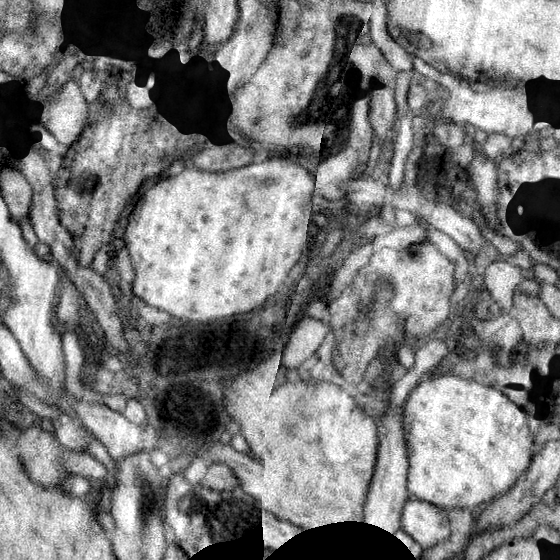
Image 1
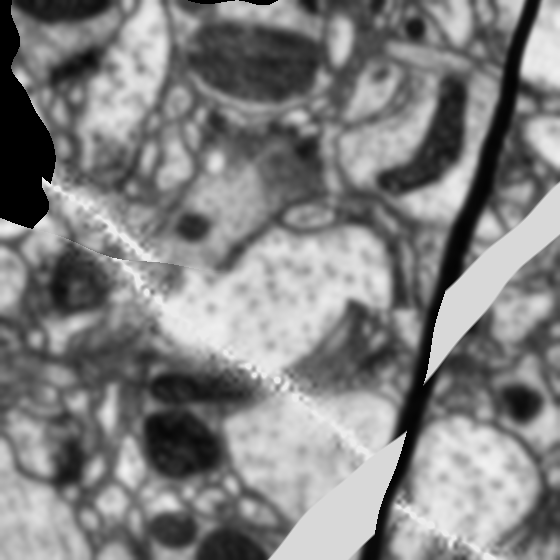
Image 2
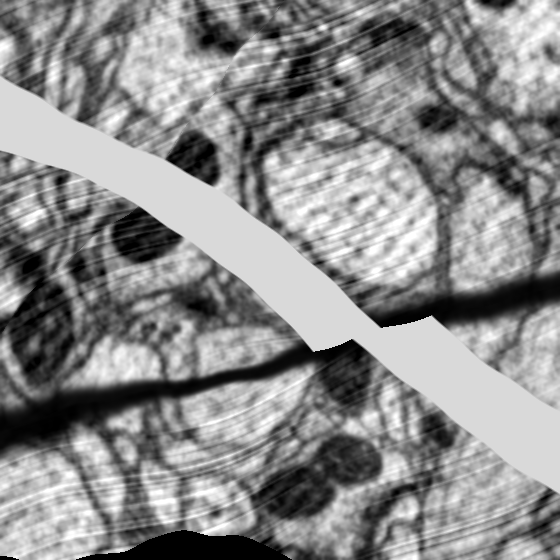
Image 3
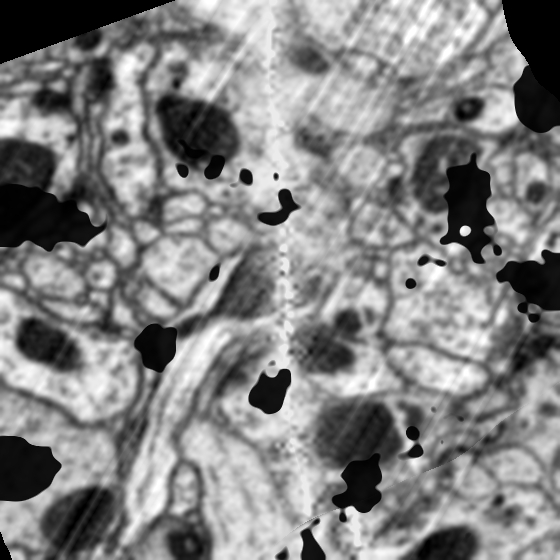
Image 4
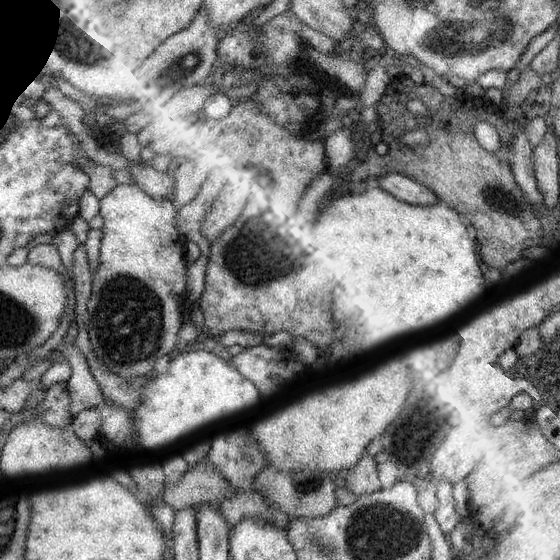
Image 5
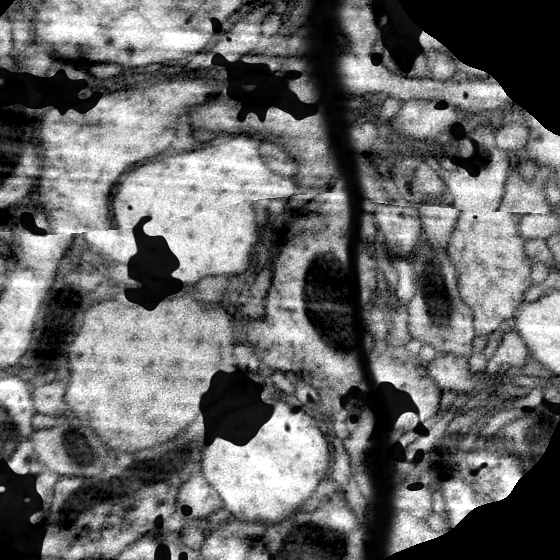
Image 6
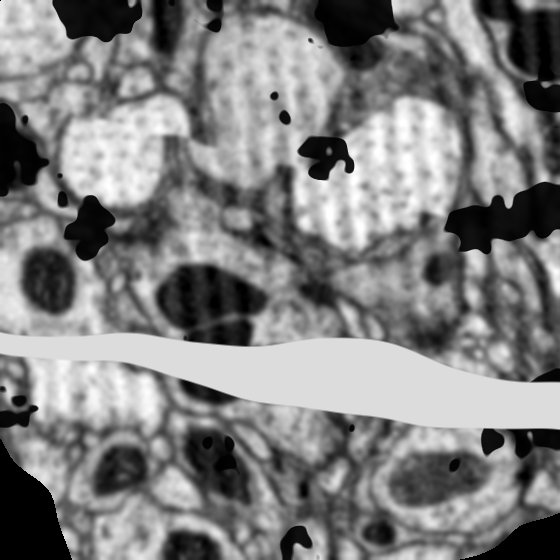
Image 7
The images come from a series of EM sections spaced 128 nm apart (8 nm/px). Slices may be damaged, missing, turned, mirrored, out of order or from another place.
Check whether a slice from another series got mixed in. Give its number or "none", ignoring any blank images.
4

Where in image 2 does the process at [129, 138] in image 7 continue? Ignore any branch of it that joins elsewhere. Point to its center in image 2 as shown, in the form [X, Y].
[474, 484]

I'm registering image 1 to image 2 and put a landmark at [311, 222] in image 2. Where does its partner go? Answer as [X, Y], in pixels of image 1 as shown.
[218, 164]

